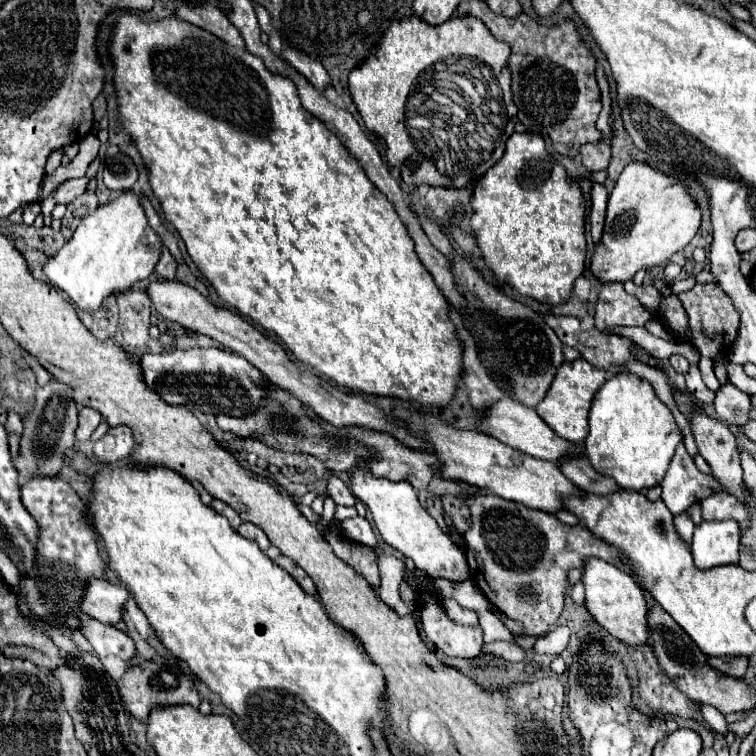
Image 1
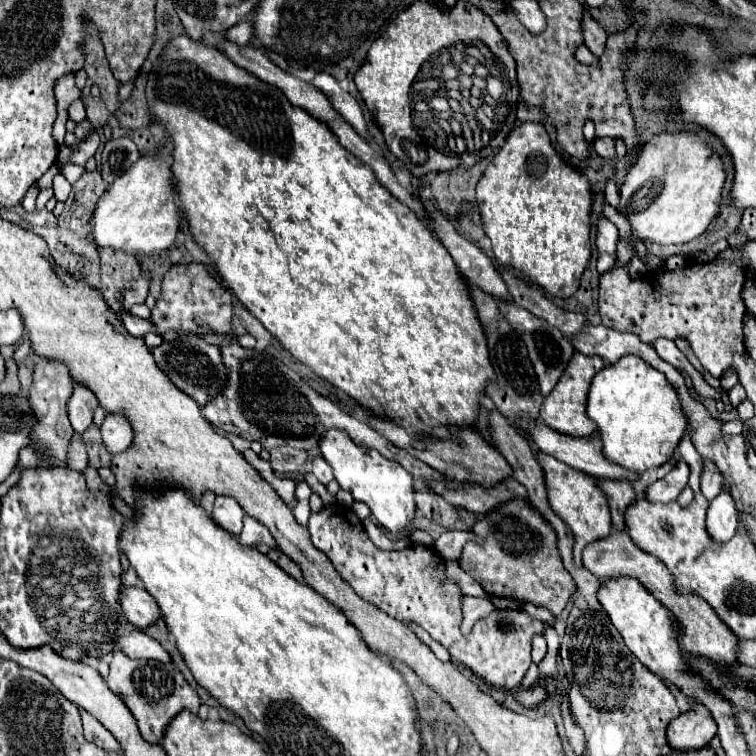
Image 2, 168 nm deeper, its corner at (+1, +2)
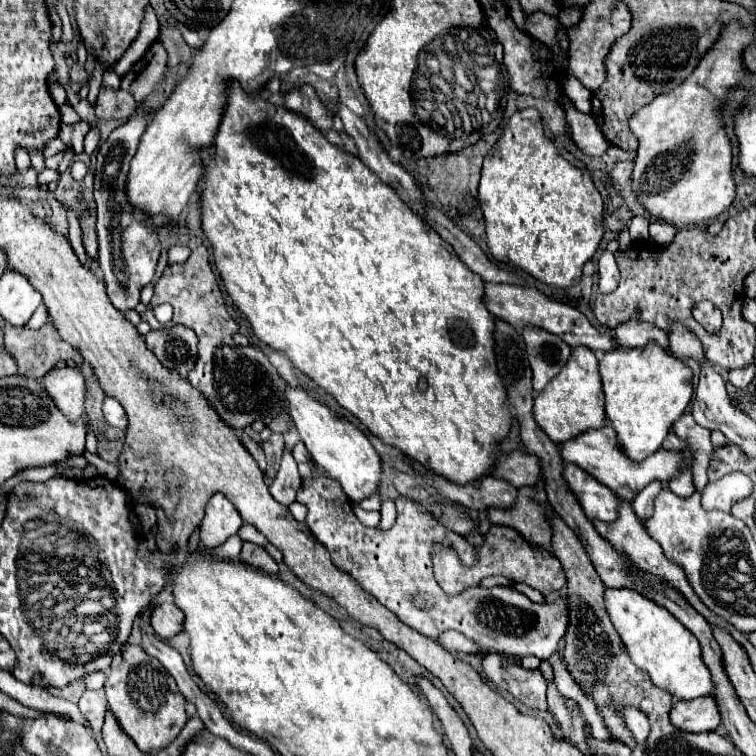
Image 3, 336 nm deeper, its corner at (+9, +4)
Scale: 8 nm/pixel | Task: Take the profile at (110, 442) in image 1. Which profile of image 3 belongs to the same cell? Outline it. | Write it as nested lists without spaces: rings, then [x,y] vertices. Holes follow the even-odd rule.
[[[105,398],[105,402],[103,402],[103,416],[105,416],[107,424],[117,426],[121,430],[127,428],[127,414],[125,414],[123,406],[115,398]]]

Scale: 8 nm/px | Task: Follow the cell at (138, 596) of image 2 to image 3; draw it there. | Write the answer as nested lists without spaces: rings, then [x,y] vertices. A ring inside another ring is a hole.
[[[161,602],[151,614],[151,626],[163,640],[183,632],[183,612],[173,602]]]

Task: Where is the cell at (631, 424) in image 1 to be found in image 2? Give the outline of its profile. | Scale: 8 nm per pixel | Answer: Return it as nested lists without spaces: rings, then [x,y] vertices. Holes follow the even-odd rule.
[[[623,356],[595,374],[587,400],[587,416],[597,424],[603,456],[611,464],[635,474],[663,466],[673,456],[687,428],[677,392],[669,386],[665,374],[635,356]]]

